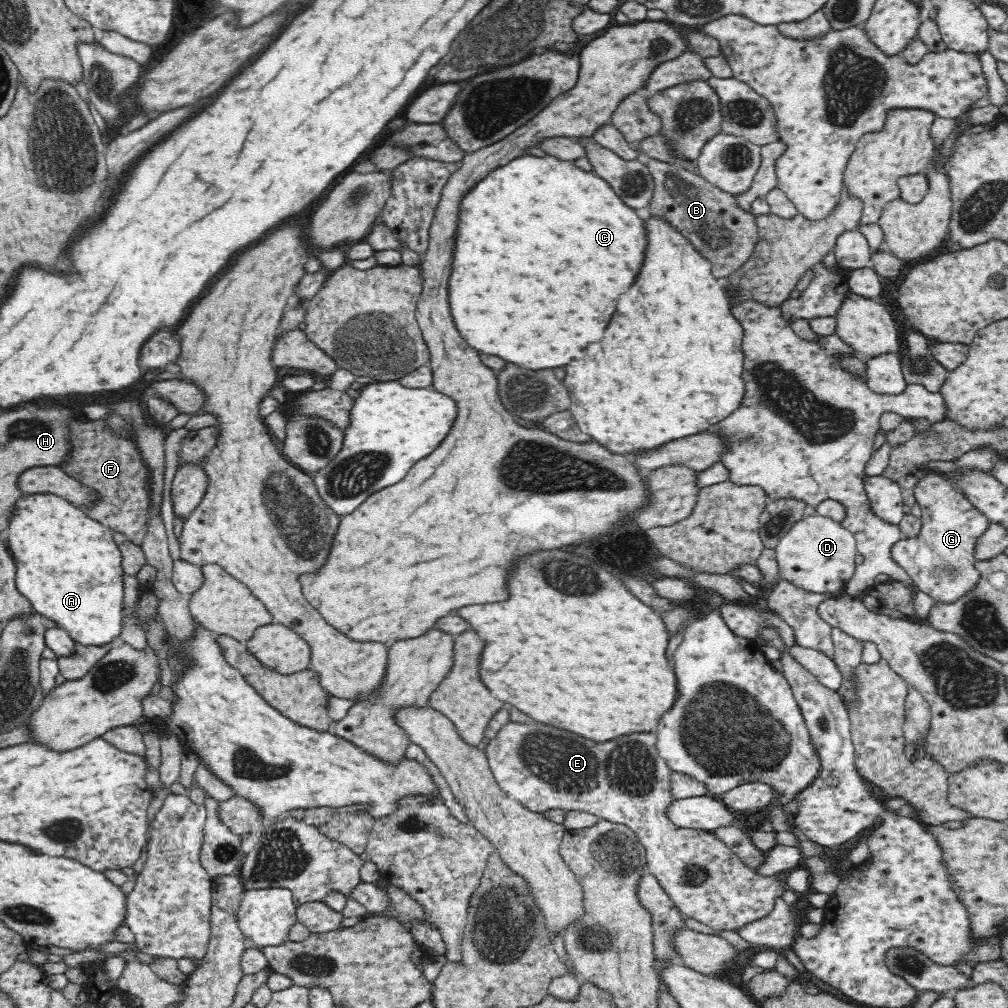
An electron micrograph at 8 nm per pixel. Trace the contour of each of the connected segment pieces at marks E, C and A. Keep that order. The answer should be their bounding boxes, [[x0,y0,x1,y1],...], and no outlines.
[[482,719,786,931],[448,154,646,368],[8,493,125,646]]

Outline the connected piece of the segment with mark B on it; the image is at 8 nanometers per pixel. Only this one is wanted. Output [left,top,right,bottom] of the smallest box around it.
[638,154,757,281]

